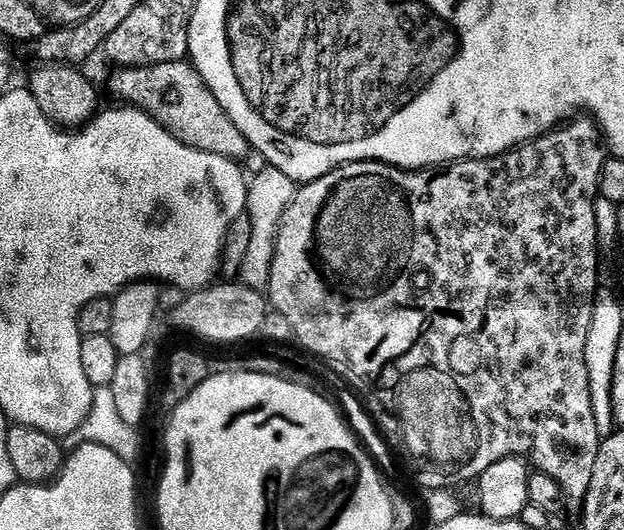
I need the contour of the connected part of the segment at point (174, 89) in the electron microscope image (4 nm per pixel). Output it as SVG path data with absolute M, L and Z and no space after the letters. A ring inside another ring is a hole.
M176 60L162 64L148 64L142 68L117 68L114 73L109 80L109 88L121 99L118 101L145 112L156 124L163 126L163 130L167 130L167 134L171 134L176 140L183 142L183 146L191 146L195 150L207 154L219 154L219 158L227 158L234 162L244 161L244 156L250 155L249 139L241 133L239 126L235 126L235 122L231 122L231 118L223 110L219 98L215 98L215 94L203 82L203 78L192 63Z

